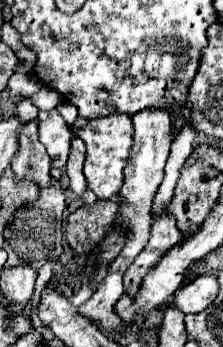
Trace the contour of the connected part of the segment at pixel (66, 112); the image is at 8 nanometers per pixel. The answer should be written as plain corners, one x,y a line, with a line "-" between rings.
60,101
58,105
56,105
56,109
60,111
60,115
64,117
64,121
70,125
70,123
74,123
76,121
76,117
78,117
78,113
76,113
76,107
70,107
66,101

